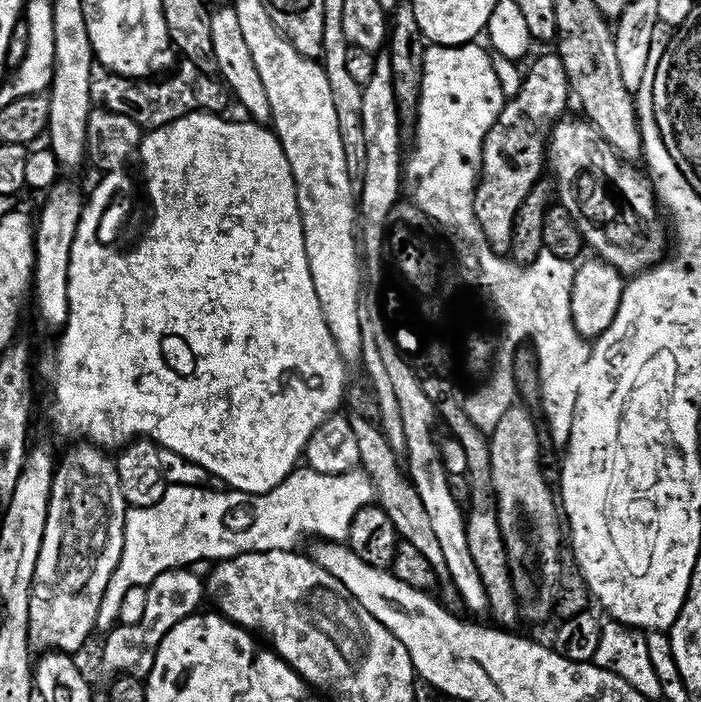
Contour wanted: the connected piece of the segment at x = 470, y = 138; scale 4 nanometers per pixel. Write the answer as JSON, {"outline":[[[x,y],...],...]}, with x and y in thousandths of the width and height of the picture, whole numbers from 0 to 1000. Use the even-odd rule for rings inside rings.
{"outline":[[[682,60],[636,67],[615,63],[606,67],[602,85],[602,117],[599,140],[592,144],[593,195],[588,199],[588,218],[581,218],[573,234],[573,251],[579,268],[588,272],[588,285],[593,296],[605,308],[612,308],[628,325],[645,319],[645,325],[656,325],[656,336],[662,336],[662,348],[673,353],[673,365],[690,368],[690,343],[695,338],[676,302],[676,282],[680,258],[686,254],[692,201],[698,189],[709,181],[713,162],[720,154],[719,137],[708,103],[702,94],[700,75]]]}

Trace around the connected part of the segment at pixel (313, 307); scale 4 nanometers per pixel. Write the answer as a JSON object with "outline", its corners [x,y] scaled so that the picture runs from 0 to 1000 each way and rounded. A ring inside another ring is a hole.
{"outline":[[[272,160],[237,179],[204,189],[203,205],[207,212],[211,209],[218,211],[223,217],[251,217],[251,222],[211,222],[205,228],[205,268],[211,272],[214,293],[214,308],[207,311],[207,319],[195,316],[197,311],[191,299],[194,268],[187,256],[177,251],[180,248],[177,239],[164,239],[157,245],[147,246],[140,254],[143,256],[130,279],[127,276],[124,281],[114,308],[116,313],[108,323],[106,345],[100,350],[100,379],[97,380],[97,406],[94,407],[97,449],[103,452],[103,456],[108,456],[108,450],[114,450],[114,456],[120,456],[120,450],[137,450],[137,456],[143,456],[143,450],[160,450],[160,456],[171,456],[171,450],[177,450],[177,456],[188,456],[188,450],[194,450],[194,456],[200,456],[200,462],[194,462],[194,473],[171,473],[171,479],[177,479],[177,484],[171,484],[171,479],[165,479],[165,484],[148,484],[148,479],[143,479],[143,490],[137,490],[137,501],[148,501],[148,507],[154,507],[154,536],[148,536],[148,541],[143,541],[143,558],[137,558],[137,547],[131,547],[131,541],[137,541],[137,536],[126,536],[126,530],[131,530],[131,519],[137,519],[137,513],[131,513],[131,490],[91,490],[91,524],[86,524],[86,570],[80,570],[80,598],[86,598],[86,618],[96,623],[106,620],[107,615],[116,615],[120,620],[116,623],[124,624],[130,631],[150,641],[170,640],[183,628],[195,624],[220,627],[224,634],[248,641],[248,647],[288,664],[298,679],[310,678],[317,688],[325,689],[320,692],[324,692],[330,699],[355,701],[358,707],[371,707],[377,701],[391,698],[391,692],[401,689],[417,674],[417,668],[424,665],[425,657],[429,654],[441,624],[454,613],[454,607],[465,603],[469,593],[478,593],[486,585],[485,574],[491,570],[491,551],[496,547],[498,526],[494,523],[491,511],[482,504],[482,493],[471,476],[471,464],[465,464],[465,453],[459,453],[459,436],[454,436],[454,419],[448,419],[448,402],[442,390],[442,379],[437,373],[437,350],[434,349],[431,316],[422,286],[422,266],[414,242],[414,231],[402,214],[399,199],[387,181],[378,179],[375,182],[371,177],[341,177],[337,171],[318,171],[320,168],[318,164],[307,160]],[[211,467],[223,467],[223,490],[217,490],[217,484],[211,484],[211,479],[217,479],[217,473],[211,473]]]}

